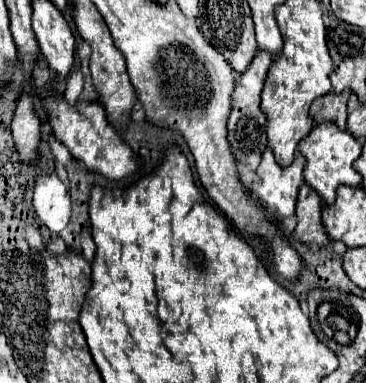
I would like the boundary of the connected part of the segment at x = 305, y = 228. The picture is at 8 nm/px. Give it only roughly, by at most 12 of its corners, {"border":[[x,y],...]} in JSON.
{"border":[[298,191],[296,237],[306,245],[330,243],[320,221],[318,193]]}

